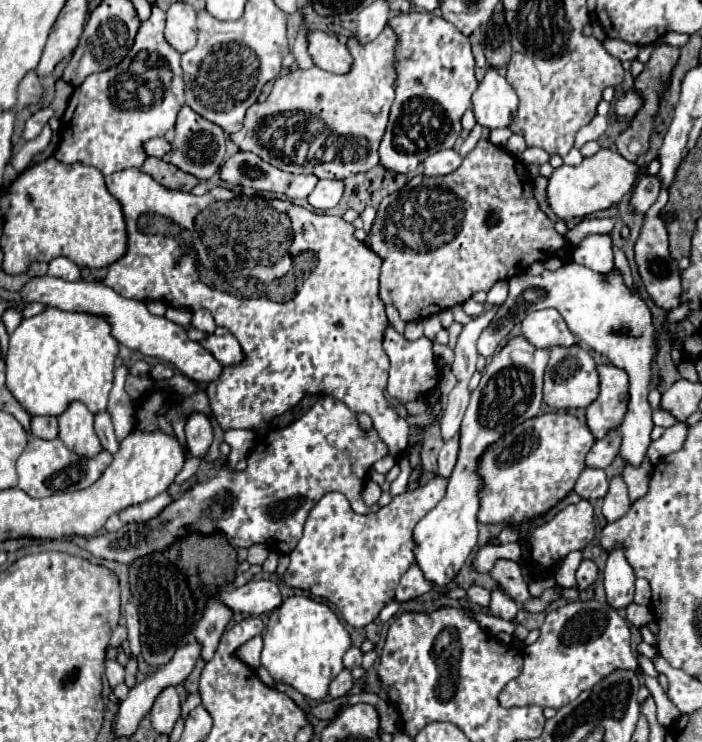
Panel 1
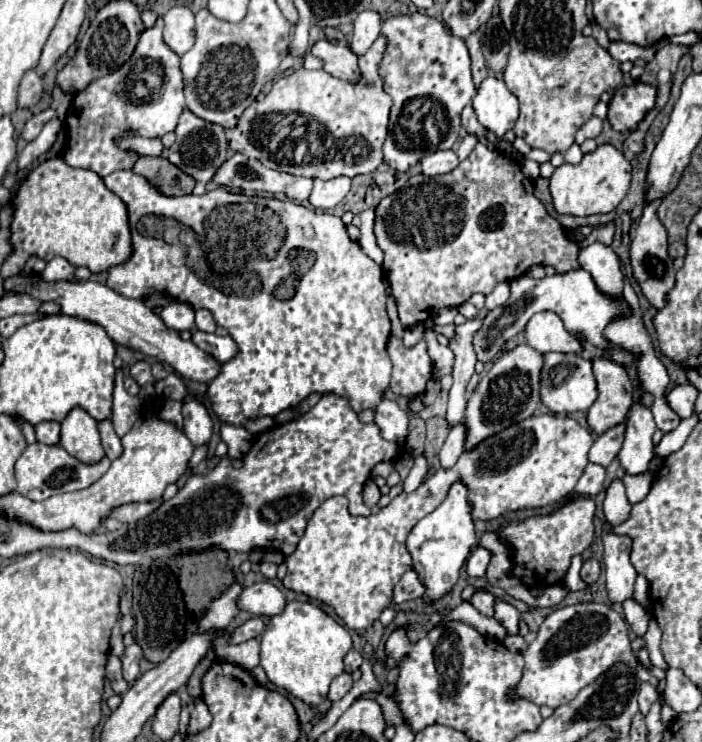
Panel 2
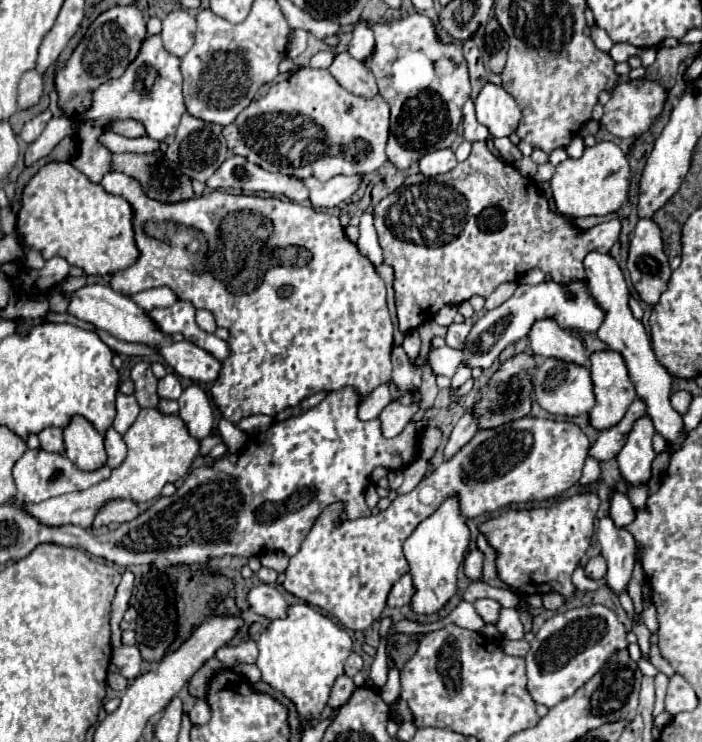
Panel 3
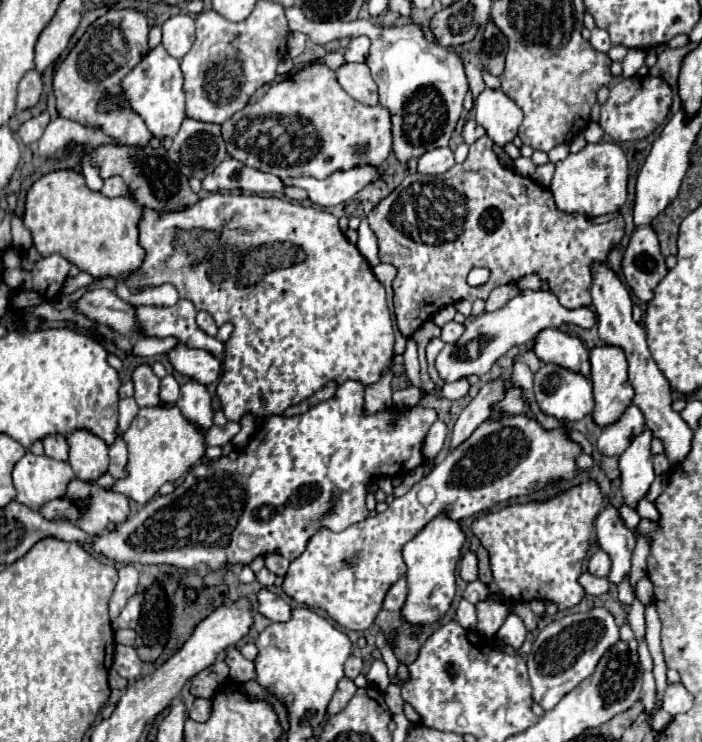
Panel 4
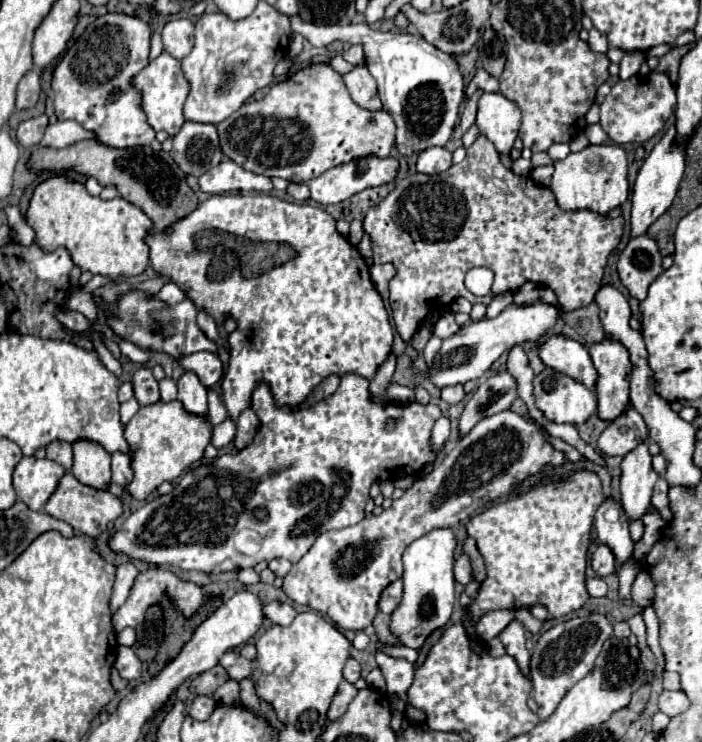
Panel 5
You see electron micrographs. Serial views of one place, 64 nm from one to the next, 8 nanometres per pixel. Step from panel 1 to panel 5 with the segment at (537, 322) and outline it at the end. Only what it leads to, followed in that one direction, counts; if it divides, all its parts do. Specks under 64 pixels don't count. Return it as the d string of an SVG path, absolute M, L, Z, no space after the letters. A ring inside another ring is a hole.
M550 334L538 348L542 362L562 374L572 376L574 380L586 384L594 390L596 370L592 366L588 348L584 348L578 340L566 338L562 334Z

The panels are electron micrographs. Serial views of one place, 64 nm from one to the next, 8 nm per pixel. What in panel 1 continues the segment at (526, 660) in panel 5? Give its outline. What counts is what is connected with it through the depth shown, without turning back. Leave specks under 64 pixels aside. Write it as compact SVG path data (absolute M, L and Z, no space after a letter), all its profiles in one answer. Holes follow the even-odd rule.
M496 586L492 590L492 598L490 598L490 612L498 618L512 620L518 612L518 604L500 586Z

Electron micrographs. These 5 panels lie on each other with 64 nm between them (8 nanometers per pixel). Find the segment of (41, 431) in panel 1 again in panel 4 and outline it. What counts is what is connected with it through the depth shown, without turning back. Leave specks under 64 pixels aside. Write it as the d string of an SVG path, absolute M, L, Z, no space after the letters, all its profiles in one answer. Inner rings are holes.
M56 434L56 436L44 436L44 454L54 458L54 460L66 460L68 458L68 444L66 438Z

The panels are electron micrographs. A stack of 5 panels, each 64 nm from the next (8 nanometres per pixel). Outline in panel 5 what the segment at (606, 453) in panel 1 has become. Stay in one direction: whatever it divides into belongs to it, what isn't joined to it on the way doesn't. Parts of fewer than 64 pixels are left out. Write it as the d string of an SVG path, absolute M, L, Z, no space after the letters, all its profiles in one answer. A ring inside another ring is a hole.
M630 406L598 438L598 450L606 456L624 456L648 438L644 418Z

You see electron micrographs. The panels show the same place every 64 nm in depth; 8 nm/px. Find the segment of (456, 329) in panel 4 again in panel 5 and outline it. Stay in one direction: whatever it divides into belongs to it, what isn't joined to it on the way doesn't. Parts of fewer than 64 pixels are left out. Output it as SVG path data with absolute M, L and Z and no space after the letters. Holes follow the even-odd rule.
M446 314L434 324L434 334L442 340L446 340L448 336L454 336L458 330L460 330L460 326L454 322L454 314Z

